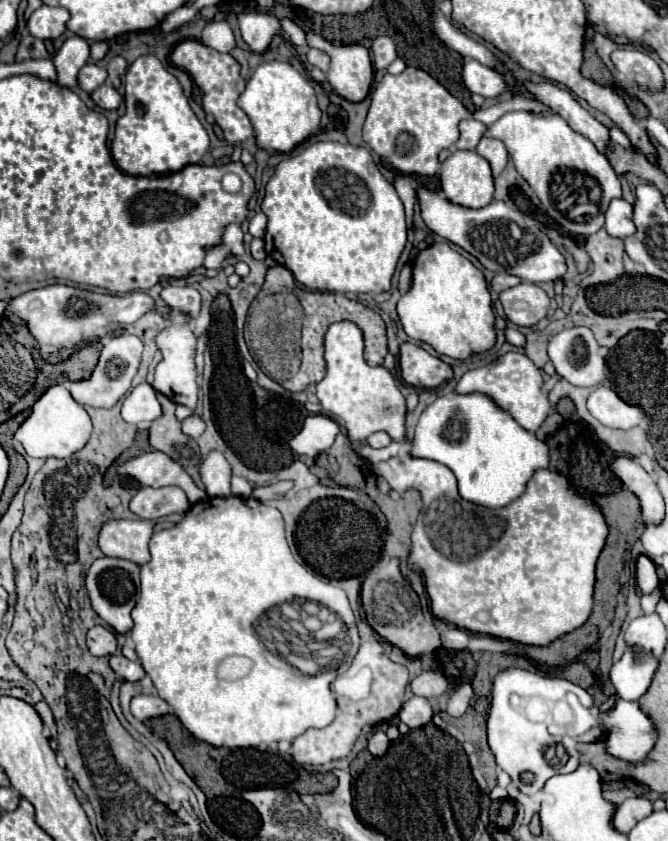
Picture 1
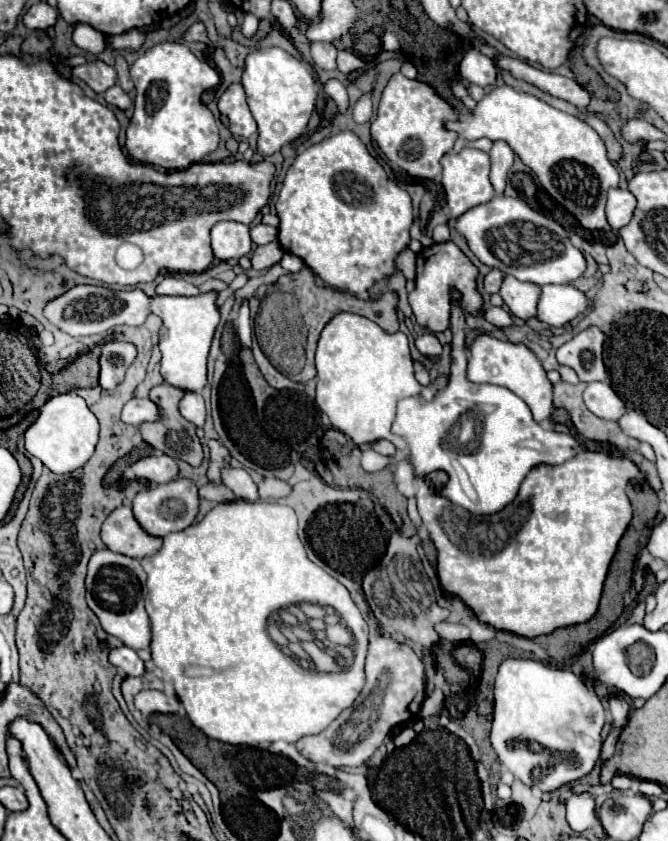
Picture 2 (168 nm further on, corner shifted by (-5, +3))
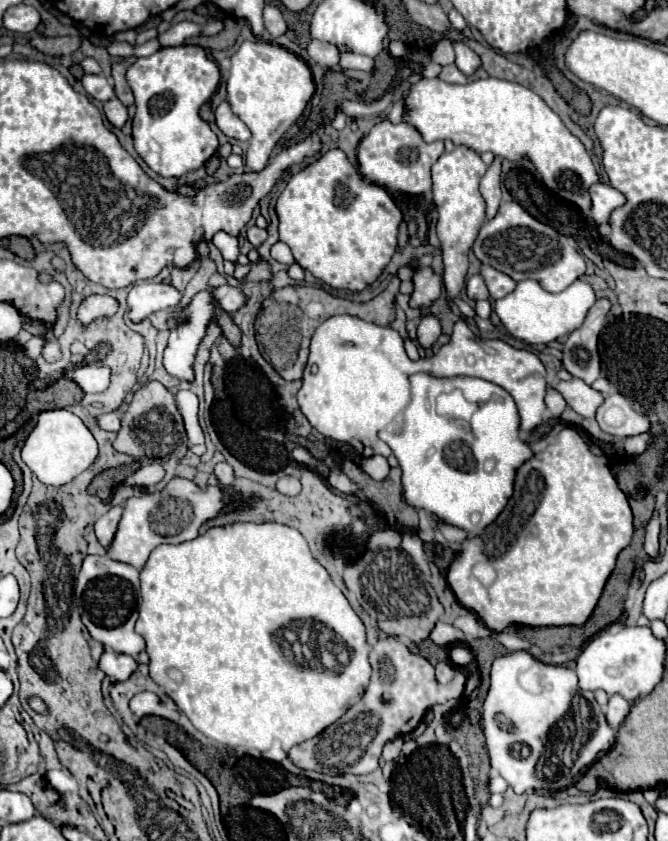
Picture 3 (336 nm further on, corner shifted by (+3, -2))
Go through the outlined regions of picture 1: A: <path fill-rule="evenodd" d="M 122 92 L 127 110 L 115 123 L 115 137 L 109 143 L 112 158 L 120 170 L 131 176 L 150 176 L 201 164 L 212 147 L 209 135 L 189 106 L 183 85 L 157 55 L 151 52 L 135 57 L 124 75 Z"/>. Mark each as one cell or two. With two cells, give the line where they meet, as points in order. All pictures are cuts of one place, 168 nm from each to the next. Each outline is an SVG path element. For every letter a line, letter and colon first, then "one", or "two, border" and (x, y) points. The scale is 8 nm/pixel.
A: one

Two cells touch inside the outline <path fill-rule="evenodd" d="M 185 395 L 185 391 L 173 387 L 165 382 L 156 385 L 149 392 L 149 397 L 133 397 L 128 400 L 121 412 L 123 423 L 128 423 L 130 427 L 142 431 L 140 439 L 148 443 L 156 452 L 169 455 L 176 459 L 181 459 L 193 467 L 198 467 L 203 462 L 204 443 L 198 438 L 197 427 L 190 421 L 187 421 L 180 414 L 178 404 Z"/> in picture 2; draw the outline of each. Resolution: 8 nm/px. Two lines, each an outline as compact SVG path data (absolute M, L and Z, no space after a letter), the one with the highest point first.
M165 382L154 386L149 392L149 399L152 399L159 407L160 420L142 423L137 427L137 431L142 431L140 439L148 443L156 452L169 455L169 457L173 457L175 460L181 459L193 467L198 467L203 462L203 448L205 445L198 438L196 433L197 427L180 414L178 404L183 395L185 395L185 391Z
M133 397L128 400L121 412L123 423L128 423L130 427L137 428L142 423L155 422L160 420L160 409L149 397Z

